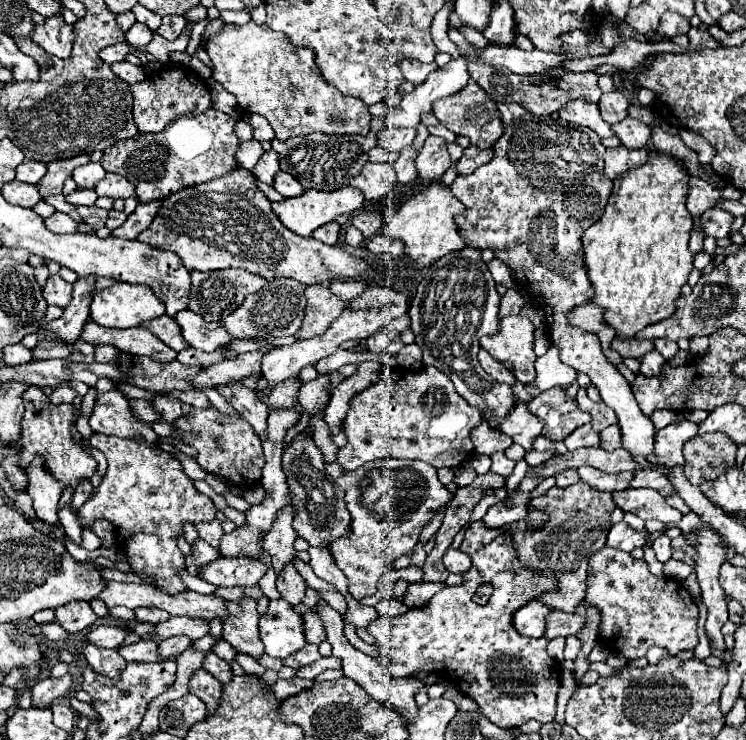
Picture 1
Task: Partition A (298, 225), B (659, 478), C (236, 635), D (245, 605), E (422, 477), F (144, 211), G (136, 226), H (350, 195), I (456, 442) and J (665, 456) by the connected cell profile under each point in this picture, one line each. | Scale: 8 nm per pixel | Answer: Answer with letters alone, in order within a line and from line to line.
A H
B
C D
E
F G
I
J

